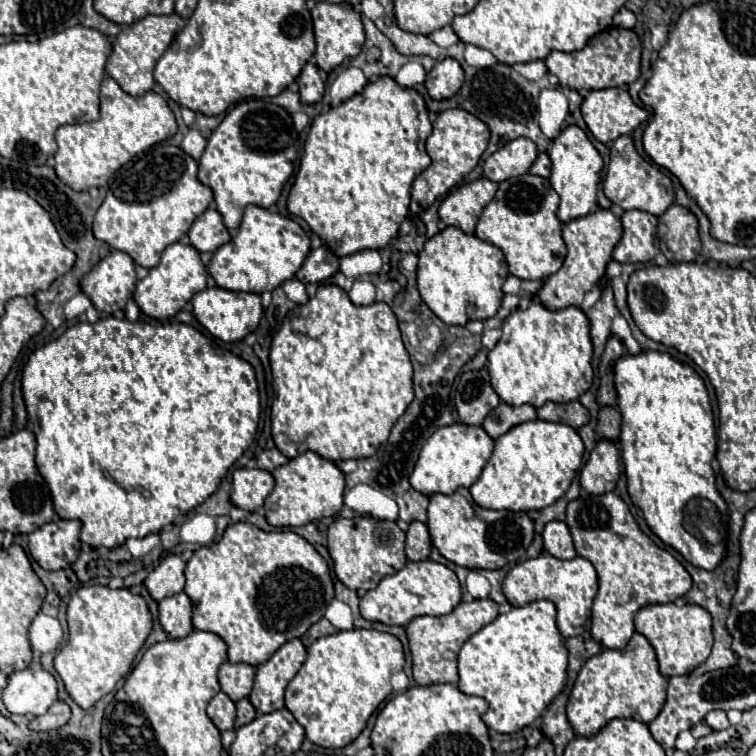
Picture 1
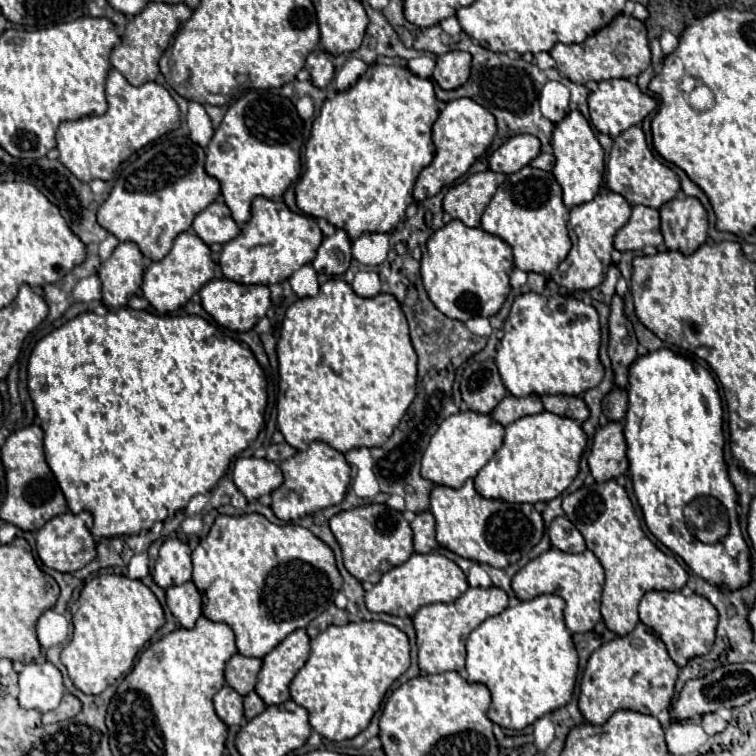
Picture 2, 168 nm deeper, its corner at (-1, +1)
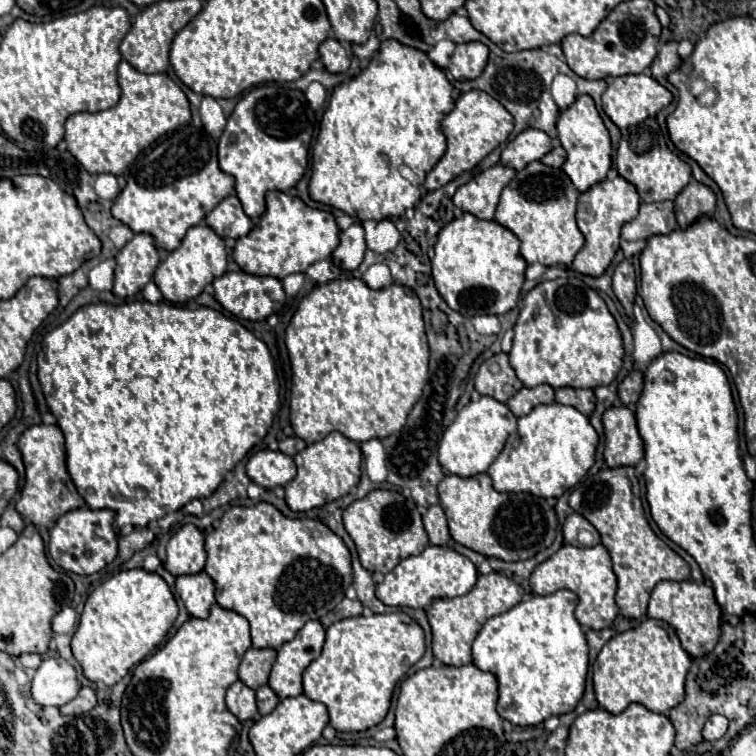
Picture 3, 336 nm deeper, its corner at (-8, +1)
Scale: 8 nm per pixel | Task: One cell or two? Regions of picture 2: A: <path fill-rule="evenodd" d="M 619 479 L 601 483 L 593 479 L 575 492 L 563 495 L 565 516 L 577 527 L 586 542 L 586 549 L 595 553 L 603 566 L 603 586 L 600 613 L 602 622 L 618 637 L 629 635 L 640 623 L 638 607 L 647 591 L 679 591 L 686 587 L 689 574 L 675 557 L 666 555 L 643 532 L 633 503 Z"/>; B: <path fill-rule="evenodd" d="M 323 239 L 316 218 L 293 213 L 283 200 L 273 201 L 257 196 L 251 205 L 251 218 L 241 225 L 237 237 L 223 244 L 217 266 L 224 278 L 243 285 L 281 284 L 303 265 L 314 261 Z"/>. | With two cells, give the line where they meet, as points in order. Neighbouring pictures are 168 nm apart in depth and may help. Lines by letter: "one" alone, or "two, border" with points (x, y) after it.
A: one
B: one

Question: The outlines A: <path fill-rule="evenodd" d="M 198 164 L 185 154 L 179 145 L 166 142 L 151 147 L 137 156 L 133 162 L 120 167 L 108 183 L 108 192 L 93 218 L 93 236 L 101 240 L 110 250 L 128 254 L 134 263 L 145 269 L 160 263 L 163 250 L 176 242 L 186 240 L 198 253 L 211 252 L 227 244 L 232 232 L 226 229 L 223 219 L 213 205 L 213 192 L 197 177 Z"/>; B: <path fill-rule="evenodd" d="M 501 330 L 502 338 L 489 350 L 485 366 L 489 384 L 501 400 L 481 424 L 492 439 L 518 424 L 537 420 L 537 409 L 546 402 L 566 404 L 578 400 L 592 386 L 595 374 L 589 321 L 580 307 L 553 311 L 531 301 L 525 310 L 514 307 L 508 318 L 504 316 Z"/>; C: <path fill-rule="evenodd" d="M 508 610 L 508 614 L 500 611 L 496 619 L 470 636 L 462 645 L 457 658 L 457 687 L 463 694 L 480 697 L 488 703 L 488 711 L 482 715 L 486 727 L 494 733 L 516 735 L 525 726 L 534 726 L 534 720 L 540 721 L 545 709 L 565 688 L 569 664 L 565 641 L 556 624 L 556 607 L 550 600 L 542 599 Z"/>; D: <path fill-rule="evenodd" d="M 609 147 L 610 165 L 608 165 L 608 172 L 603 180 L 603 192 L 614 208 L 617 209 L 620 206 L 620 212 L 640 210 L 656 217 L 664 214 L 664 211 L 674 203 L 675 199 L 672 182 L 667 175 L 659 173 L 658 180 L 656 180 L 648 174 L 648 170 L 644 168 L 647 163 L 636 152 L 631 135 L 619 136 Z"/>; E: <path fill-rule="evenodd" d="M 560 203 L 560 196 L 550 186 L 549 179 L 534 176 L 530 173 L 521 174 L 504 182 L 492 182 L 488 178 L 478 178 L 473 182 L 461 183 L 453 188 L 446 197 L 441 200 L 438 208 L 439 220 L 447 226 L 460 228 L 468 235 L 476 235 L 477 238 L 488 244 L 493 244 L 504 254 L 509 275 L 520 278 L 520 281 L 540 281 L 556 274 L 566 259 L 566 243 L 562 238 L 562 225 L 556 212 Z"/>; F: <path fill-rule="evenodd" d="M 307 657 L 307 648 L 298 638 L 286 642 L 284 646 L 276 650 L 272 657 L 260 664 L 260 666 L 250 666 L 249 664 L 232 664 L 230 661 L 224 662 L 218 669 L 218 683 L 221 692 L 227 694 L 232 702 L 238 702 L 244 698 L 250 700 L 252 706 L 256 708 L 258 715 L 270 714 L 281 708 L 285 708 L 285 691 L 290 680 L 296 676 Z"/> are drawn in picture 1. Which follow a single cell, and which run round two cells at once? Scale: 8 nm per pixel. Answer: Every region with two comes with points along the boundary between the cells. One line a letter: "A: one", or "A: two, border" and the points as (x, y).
A: two, border (213, 205), (209, 206), (193, 220), (185, 234), (185, 239)
B: two, border (501, 401), (510, 405), (529, 403), (536, 409)
C: one
D: one
E: two, border (499, 183), (493, 197), (477, 218), (474, 226), (475, 234)
F: two, border (256, 667), (251, 690), (247, 698)

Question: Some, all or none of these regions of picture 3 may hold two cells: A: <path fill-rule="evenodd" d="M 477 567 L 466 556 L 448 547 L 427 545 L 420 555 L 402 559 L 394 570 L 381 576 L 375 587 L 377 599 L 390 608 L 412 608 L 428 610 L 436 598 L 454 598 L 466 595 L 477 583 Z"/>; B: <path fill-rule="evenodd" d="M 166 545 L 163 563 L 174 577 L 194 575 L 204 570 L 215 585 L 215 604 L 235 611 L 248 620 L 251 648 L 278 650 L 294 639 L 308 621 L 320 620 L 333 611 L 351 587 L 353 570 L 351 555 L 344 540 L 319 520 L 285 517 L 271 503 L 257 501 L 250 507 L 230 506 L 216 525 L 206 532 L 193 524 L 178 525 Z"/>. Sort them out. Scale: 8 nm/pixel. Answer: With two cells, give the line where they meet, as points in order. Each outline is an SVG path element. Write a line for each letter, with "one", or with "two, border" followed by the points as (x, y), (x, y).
A: one
B: two, border (204, 532), (206, 556), (203, 569)

